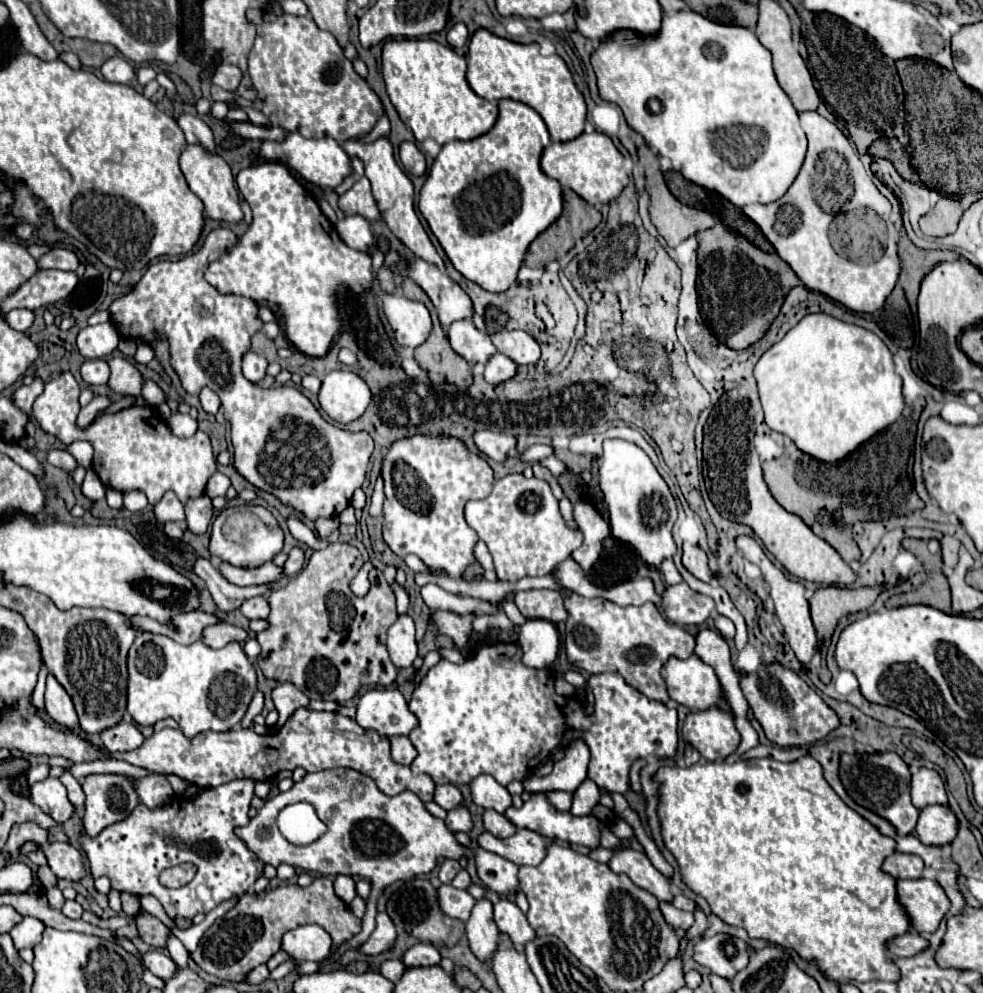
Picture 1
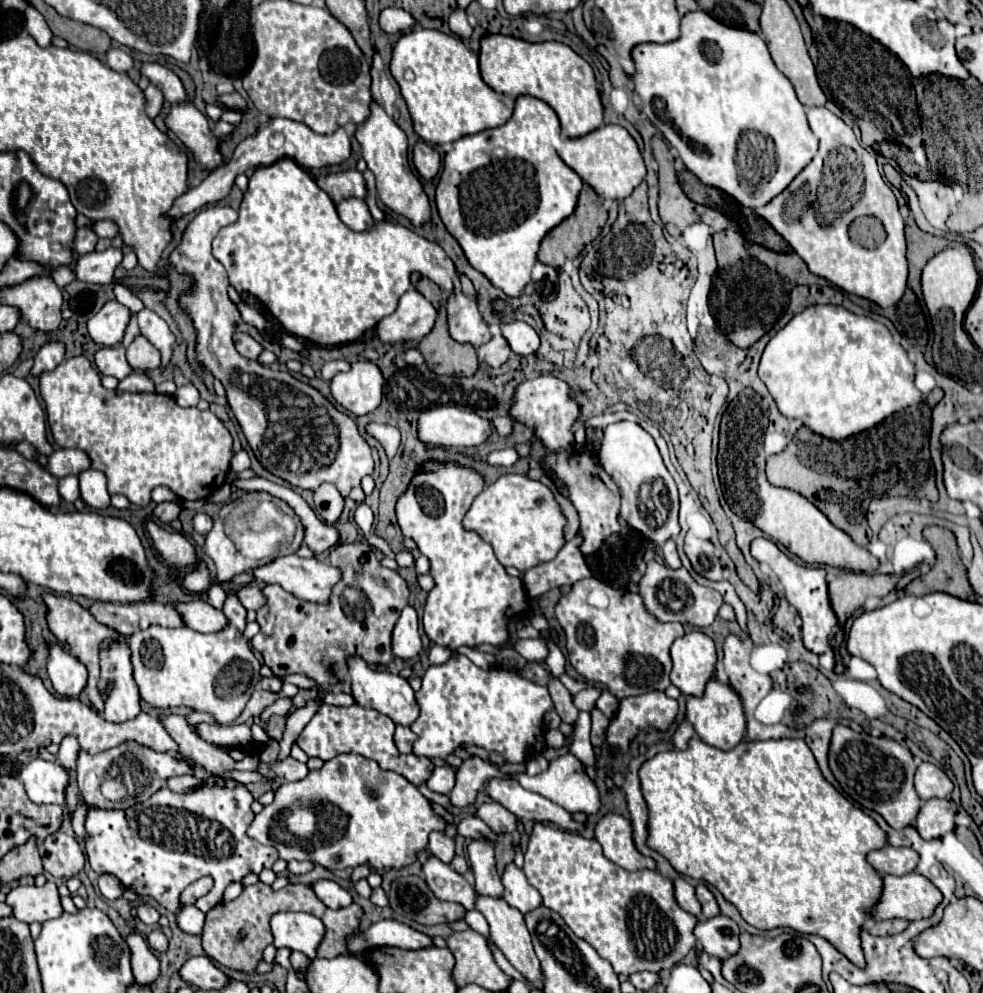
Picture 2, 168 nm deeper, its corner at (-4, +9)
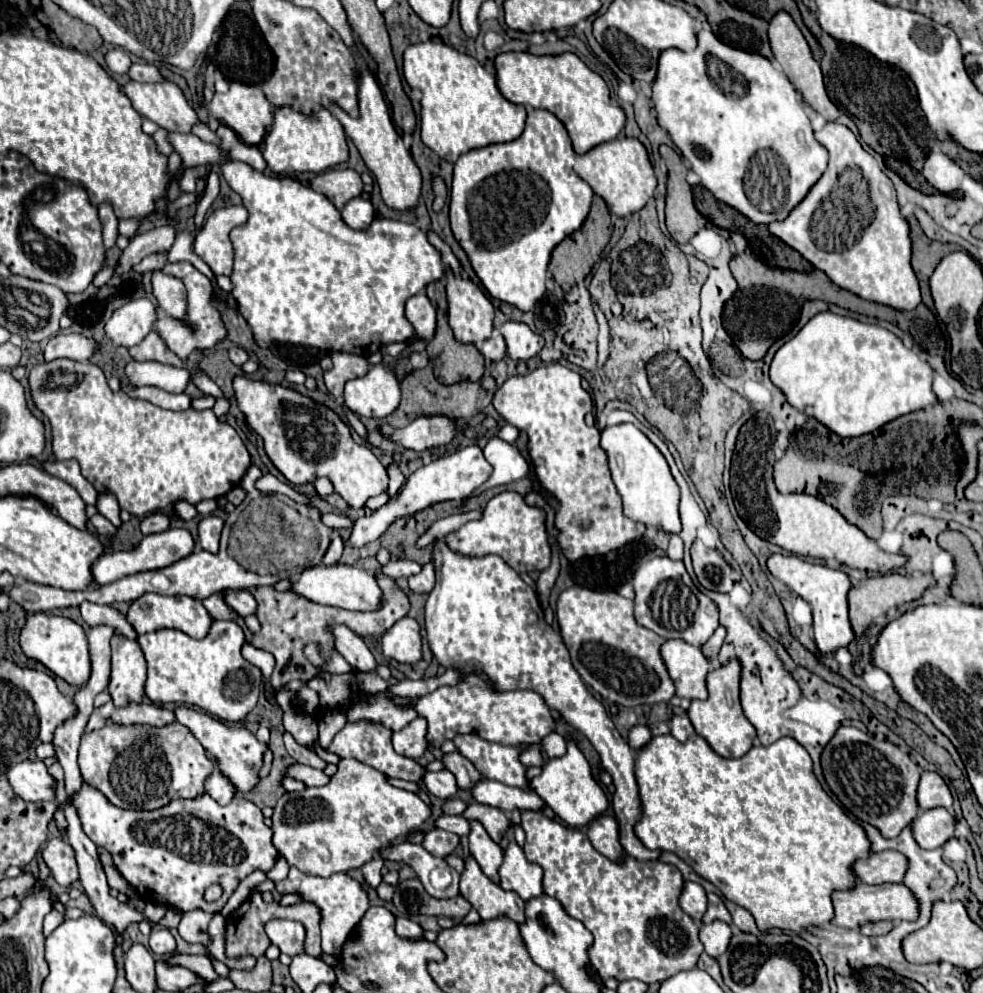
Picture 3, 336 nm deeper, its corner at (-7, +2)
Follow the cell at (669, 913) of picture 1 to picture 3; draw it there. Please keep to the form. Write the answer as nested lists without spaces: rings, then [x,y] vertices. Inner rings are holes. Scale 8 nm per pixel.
[[[684,882],[682,894],[680,894],[680,908],[692,916],[694,922],[700,922],[706,912],[706,892],[696,882]]]

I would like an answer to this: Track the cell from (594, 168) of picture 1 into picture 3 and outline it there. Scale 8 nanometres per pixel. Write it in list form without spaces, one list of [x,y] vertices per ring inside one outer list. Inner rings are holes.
[[[616,138],[592,148],[582,156],[576,156],[574,170],[582,180],[590,184],[594,194],[604,198],[608,210],[622,218],[642,210],[656,190],[656,176],[648,160],[648,152],[636,138]]]

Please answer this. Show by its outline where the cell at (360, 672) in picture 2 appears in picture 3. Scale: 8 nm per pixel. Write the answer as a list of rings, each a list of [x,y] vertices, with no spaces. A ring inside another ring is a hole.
[[[344,624],[334,626],[332,630],[334,636],[334,646],[336,650],[360,672],[376,672],[376,660],[370,652],[370,648],[366,646],[366,642],[352,632],[350,628],[346,628]]]

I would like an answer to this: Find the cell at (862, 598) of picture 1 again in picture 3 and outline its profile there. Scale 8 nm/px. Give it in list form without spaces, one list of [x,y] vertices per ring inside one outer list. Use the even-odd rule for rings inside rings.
[[[886,574],[886,576],[876,576],[864,580],[860,586],[854,586],[848,594],[850,602],[850,622],[854,628],[856,636],[862,636],[864,630],[878,618],[884,616],[890,608],[898,608],[906,602],[918,600],[924,596],[924,592],[934,586],[932,576],[900,576],[900,574]]]

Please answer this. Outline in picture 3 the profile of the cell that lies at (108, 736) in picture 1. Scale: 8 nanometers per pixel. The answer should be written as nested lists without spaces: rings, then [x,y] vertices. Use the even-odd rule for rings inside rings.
[[[126,636],[112,638],[112,674],[108,692],[116,706],[142,702],[146,682],[146,660],[140,644]]]

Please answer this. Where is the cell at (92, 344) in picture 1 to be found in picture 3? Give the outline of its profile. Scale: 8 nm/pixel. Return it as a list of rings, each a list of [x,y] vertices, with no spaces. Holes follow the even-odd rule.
[[[136,298],[118,308],[106,322],[106,336],[120,346],[140,344],[156,324],[156,306],[148,298]]]

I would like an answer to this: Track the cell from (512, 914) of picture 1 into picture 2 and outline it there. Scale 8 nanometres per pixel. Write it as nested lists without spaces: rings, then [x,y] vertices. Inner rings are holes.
[[[513,863],[505,867],[503,873],[503,887],[505,895],[503,899],[513,907],[519,909],[519,913],[529,913],[531,909],[537,909],[541,905],[541,895],[537,889],[533,889],[527,883],[527,877],[521,869],[517,869]]]

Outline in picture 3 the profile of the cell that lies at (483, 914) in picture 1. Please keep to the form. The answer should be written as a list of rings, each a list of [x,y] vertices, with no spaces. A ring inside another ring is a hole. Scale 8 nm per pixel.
[[[470,820],[470,854],[478,860],[484,874],[488,874],[494,882],[498,882],[498,868],[502,864],[502,850],[496,842],[490,840],[486,828],[482,828],[482,822]]]

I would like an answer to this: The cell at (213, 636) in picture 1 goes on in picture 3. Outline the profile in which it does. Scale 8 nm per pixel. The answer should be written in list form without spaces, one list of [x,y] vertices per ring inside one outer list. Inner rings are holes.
[[[146,594],[146,596],[136,598],[130,604],[126,618],[130,620],[132,628],[138,634],[156,632],[162,628],[176,628],[176,630],[182,630],[184,634],[192,636],[192,638],[204,638],[210,630],[210,624],[212,624],[210,614],[200,600],[194,600],[188,596],[160,596],[160,594]]]

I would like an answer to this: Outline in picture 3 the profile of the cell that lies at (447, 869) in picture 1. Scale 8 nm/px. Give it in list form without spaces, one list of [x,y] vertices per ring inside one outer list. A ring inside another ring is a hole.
[[[434,828],[434,830],[430,830],[430,832],[424,836],[422,846],[424,846],[432,856],[446,858],[446,856],[452,854],[454,848],[458,846],[458,836],[452,834],[452,832]]]

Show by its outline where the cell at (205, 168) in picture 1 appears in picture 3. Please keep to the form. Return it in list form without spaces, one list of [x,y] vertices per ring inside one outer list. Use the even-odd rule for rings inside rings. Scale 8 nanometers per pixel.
[[[128,80],[122,84],[122,92],[130,98],[134,110],[158,126],[172,132],[190,132],[198,122],[196,112],[186,102],[182,90],[174,82],[144,84]]]

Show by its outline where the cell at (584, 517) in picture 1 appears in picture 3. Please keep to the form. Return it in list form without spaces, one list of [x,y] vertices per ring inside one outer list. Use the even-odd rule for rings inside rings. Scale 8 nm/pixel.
[[[550,364],[550,366],[538,366],[536,370],[524,374],[524,376],[512,376],[508,378],[494,394],[494,408],[500,412],[500,416],[516,426],[518,430],[524,430],[528,434],[528,454],[532,460],[534,474],[538,482],[556,496],[558,508],[554,524],[558,528],[558,546],[562,554],[568,560],[580,560],[584,556],[604,556],[610,550],[622,548],[630,544],[632,540],[638,540],[644,536],[646,526],[642,522],[634,522],[622,514],[622,502],[620,494],[612,482],[610,468],[606,454],[600,448],[600,432],[598,428],[588,428],[584,422],[586,412],[592,410],[592,398],[580,384],[580,374],[570,370],[562,364]]]

